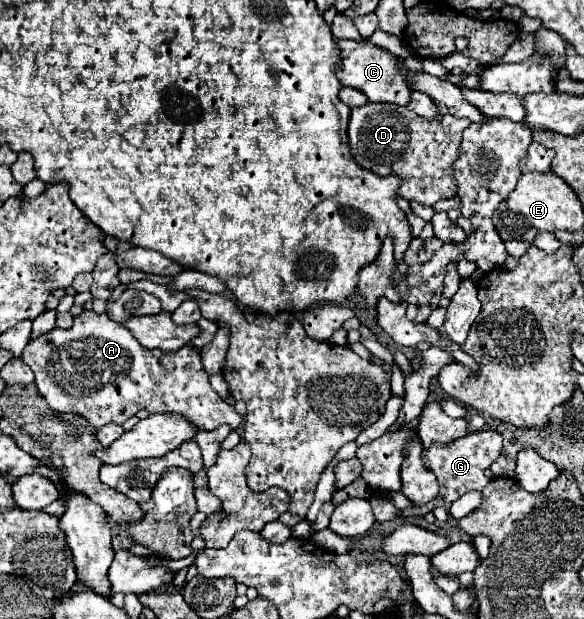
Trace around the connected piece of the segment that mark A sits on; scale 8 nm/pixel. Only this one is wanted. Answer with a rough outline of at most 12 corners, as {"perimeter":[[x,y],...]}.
{"perimeter":[[93,310],[29,340],[49,408],[95,428],[137,410],[243,422],[197,348],[155,356]]}

